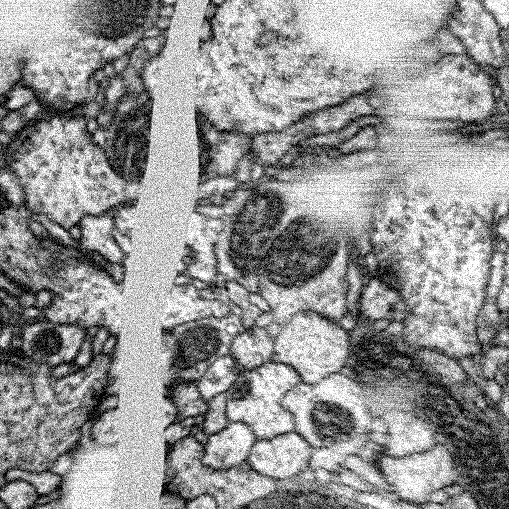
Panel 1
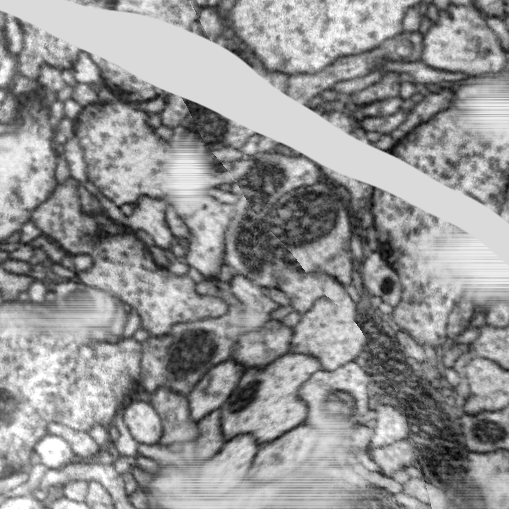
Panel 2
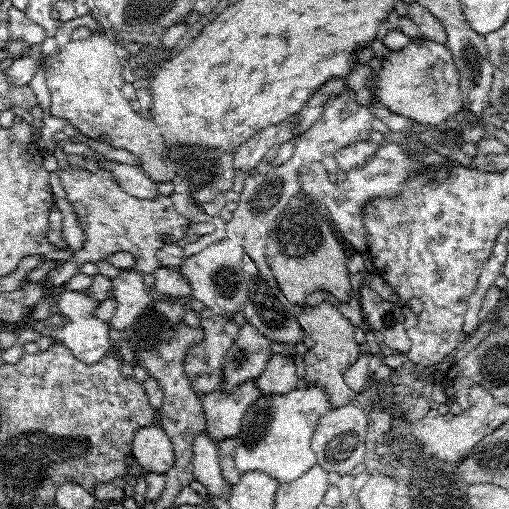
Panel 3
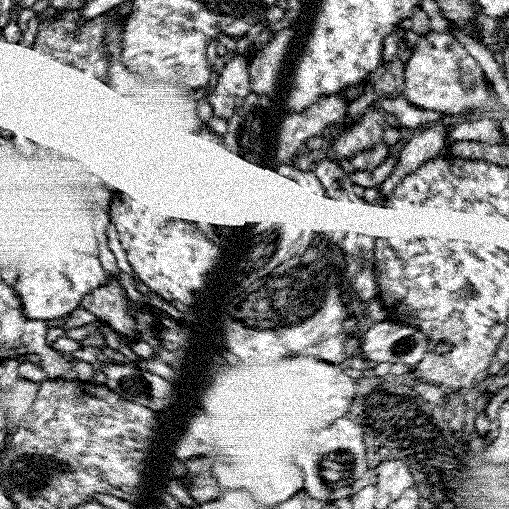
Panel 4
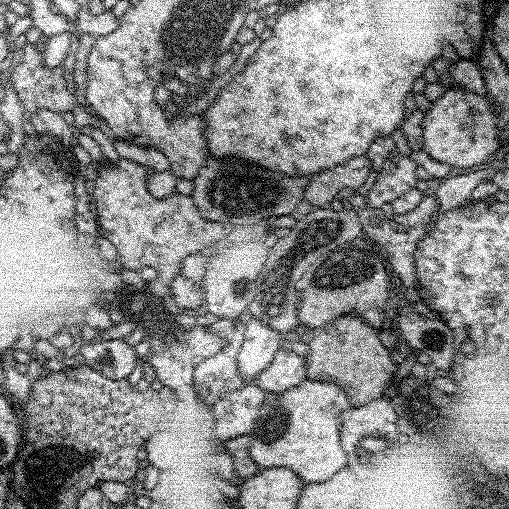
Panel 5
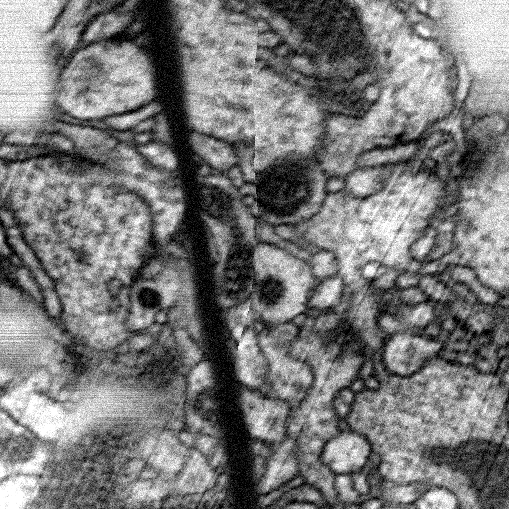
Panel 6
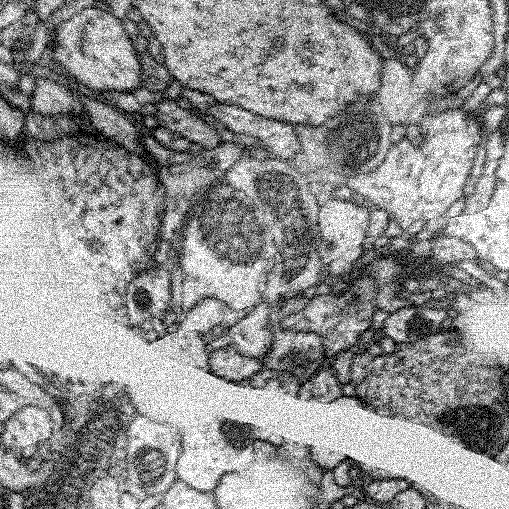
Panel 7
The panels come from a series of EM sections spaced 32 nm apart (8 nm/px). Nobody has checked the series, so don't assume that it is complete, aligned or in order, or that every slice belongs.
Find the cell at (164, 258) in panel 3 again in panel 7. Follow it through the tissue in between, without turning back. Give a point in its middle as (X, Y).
(379, 219)

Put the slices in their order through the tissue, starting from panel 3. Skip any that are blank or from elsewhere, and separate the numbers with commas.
3, 6, 5, 7, 4, 2, 1

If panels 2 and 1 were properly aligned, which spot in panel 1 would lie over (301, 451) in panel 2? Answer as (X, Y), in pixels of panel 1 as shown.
(296, 457)

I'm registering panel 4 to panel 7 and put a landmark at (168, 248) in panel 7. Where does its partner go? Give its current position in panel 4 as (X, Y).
(368, 308)

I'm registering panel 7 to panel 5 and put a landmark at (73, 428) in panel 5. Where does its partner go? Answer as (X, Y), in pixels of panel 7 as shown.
(452, 388)

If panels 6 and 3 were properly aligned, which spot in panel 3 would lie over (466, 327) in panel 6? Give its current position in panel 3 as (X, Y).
(24, 316)

